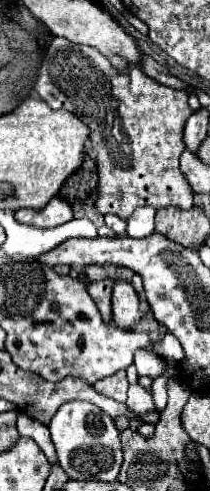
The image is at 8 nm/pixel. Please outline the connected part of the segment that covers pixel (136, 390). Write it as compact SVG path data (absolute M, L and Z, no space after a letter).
M139 383L129 387L129 397L127 397L127 407L135 413L145 413L145 411L153 411L153 399L151 393L147 389L143 389Z

